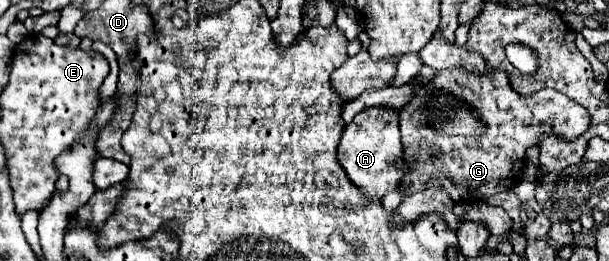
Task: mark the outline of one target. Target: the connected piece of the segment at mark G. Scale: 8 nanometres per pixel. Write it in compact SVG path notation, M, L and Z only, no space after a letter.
M443 70L443 74L437 74L433 78L433 84L439 84L441 92L451 94L459 98L459 102L467 104L467 108L483 124L487 124L487 132L479 138L449 138L429 128L430 117L426 111L417 110L411 116L401 114L401 142L405 146L403 160L409 164L409 172L403 176L399 188L403 188L407 196L425 188L441 188L449 194L453 202L477 202L483 198L491 198L499 192L507 192L521 178L521 170L525 164L523 160L525 150L529 146L537 146L543 134L555 134L563 138L565 142L571 142L579 138L589 128L589 122L591 122L589 112L581 104L577 104L575 100L567 98L565 94L557 90L540 90L525 97L515 94L515 90L511 90L507 82L507 74L495 74L495 78L491 78L491 74L485 72L485 76L479 78L479 74L467 74L467 70Z

